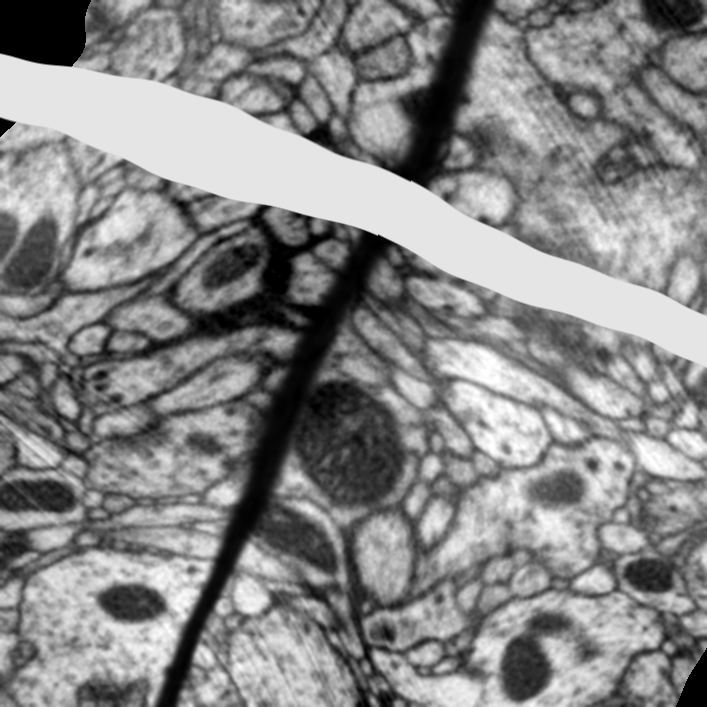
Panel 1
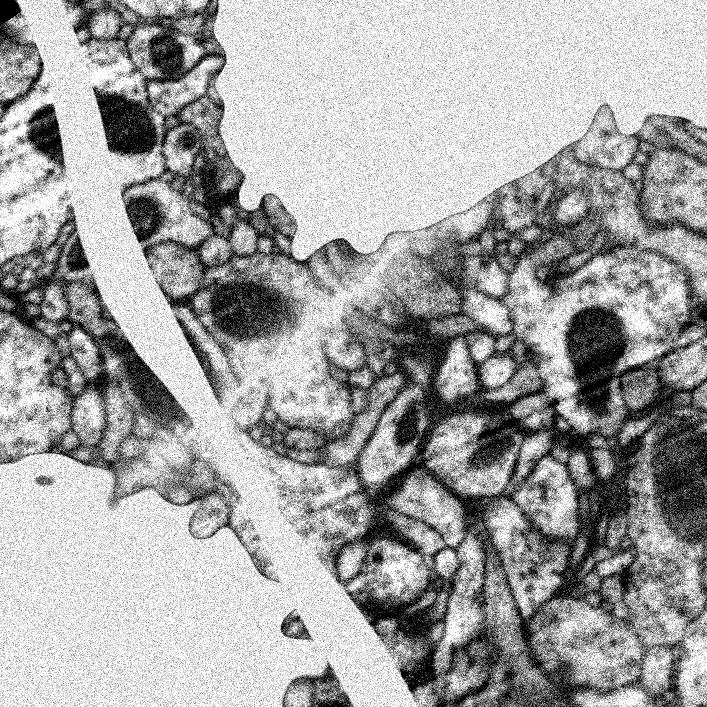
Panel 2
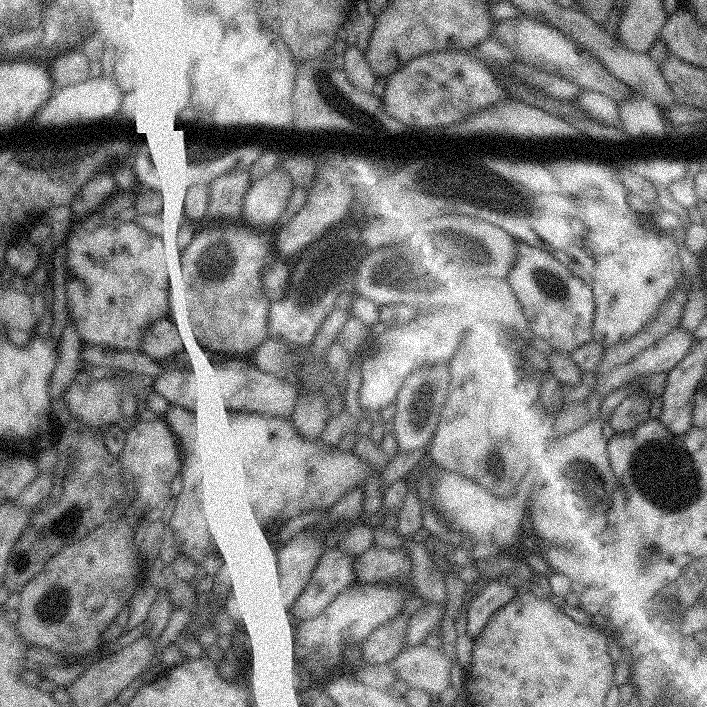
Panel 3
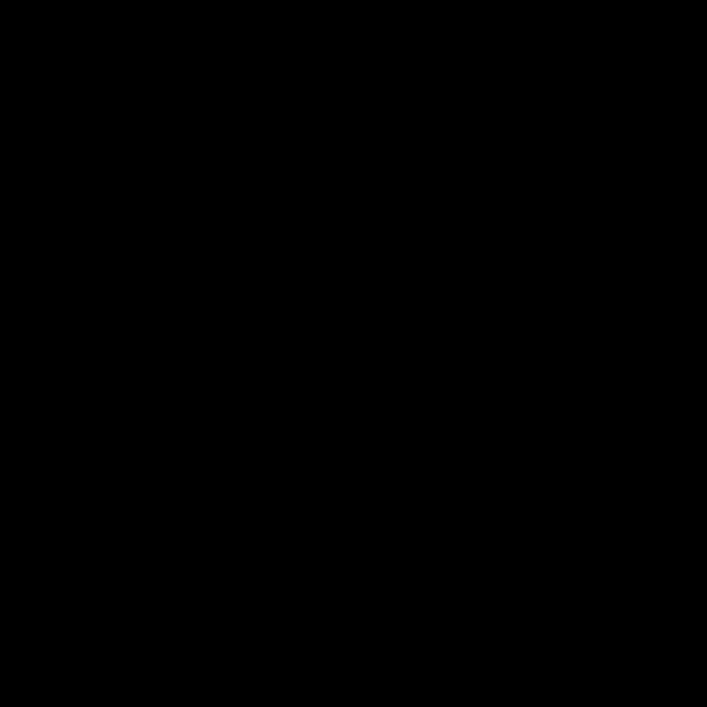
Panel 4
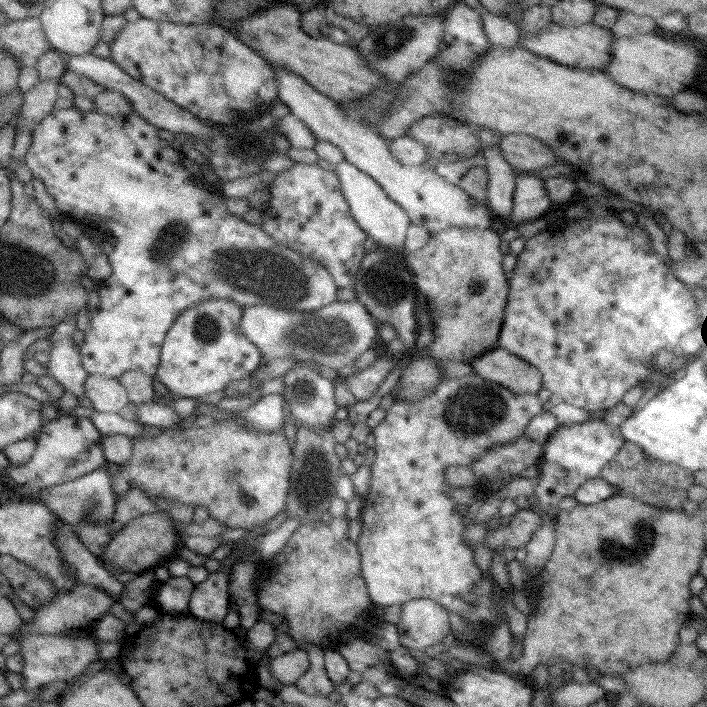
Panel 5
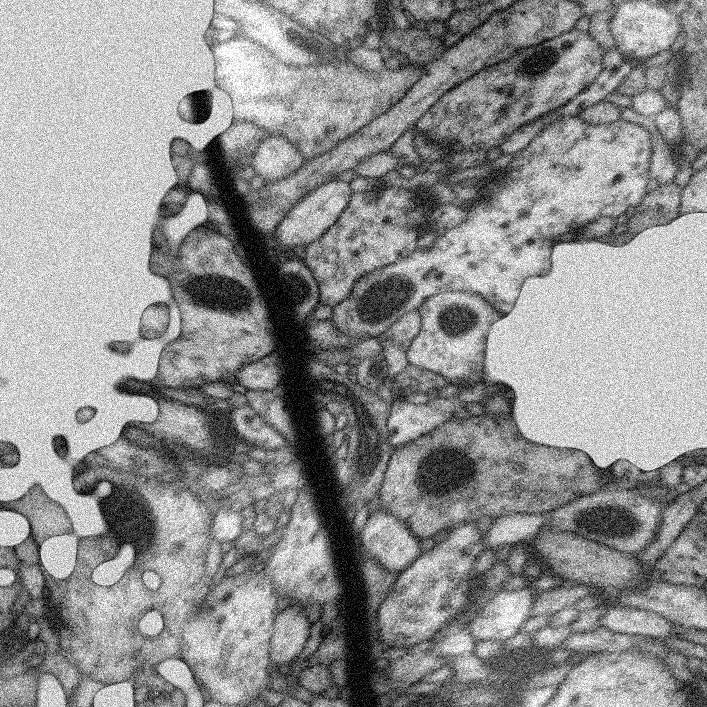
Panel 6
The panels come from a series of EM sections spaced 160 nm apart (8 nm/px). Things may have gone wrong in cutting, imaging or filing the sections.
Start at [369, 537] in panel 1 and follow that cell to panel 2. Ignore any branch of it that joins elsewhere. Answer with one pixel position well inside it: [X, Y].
[176, 270]

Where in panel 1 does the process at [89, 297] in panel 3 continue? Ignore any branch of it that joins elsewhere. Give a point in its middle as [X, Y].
[221, 211]

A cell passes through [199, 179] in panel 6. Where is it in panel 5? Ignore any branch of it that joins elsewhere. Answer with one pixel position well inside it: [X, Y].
[528, 202]

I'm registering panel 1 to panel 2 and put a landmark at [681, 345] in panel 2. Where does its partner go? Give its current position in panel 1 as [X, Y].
[423, 17]

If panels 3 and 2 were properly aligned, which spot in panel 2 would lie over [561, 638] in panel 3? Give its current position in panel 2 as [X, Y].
[5, 343]

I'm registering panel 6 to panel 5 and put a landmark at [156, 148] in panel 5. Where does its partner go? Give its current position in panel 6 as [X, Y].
[528, 163]

